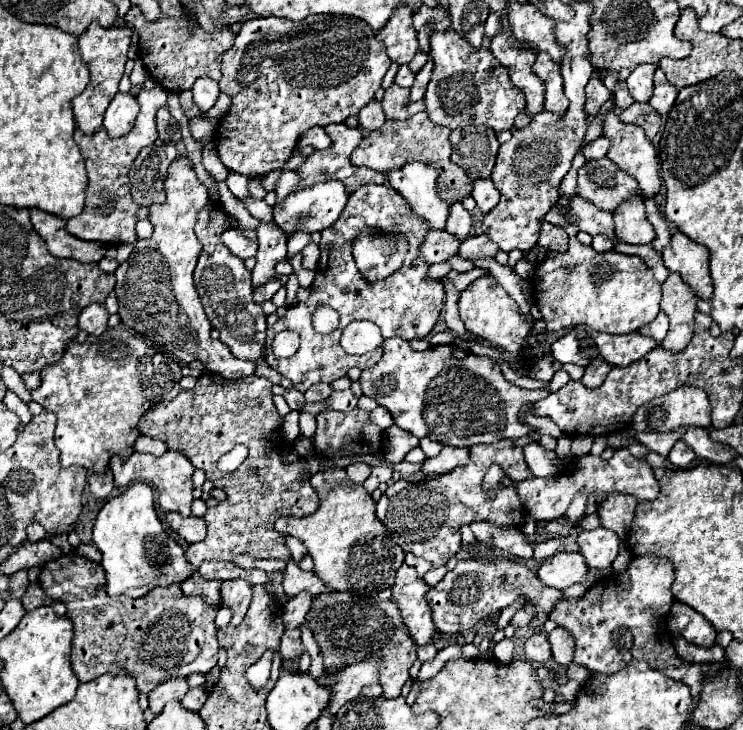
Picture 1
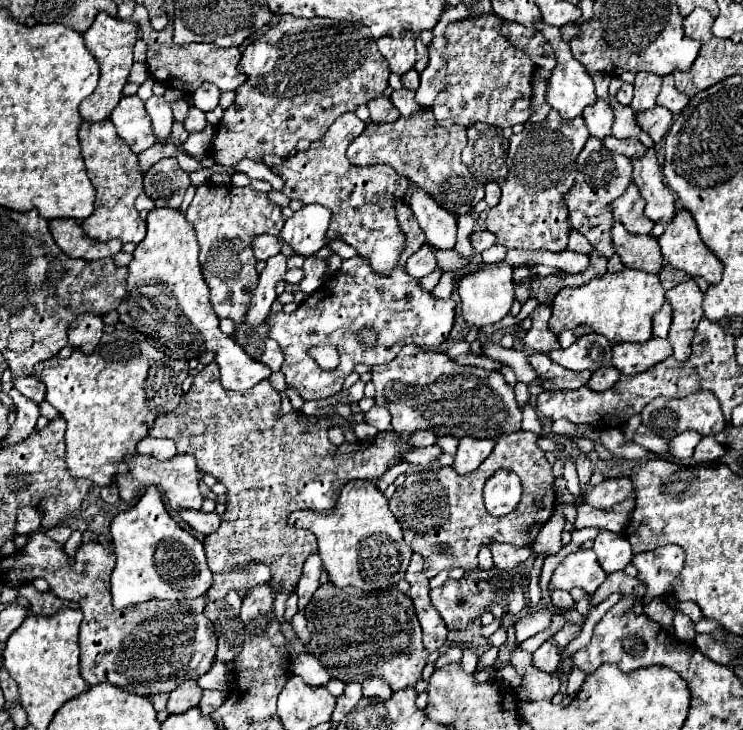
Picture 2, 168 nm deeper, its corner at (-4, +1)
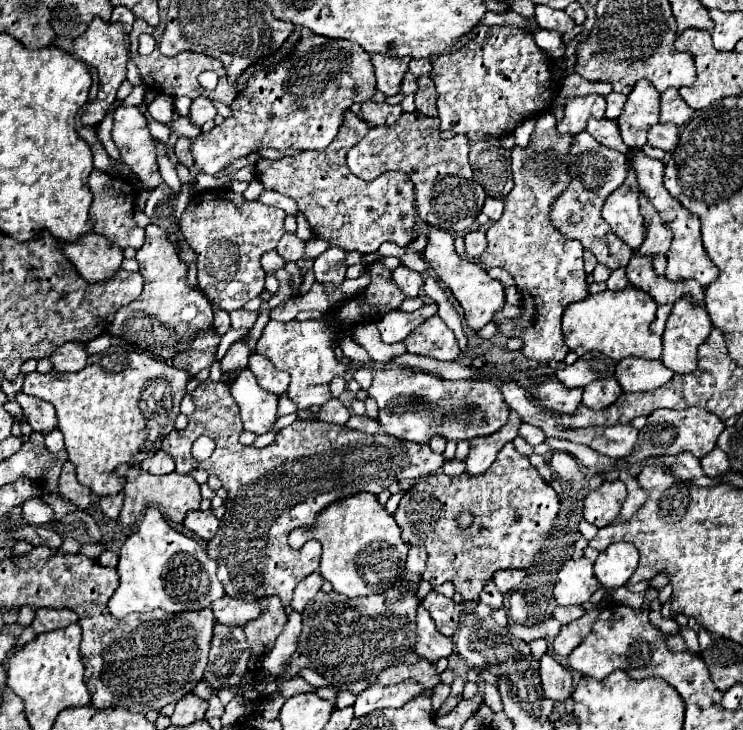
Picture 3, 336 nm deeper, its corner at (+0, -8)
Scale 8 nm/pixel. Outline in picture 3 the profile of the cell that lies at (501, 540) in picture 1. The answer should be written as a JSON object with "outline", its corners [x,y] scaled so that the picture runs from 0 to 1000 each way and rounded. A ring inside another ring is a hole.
{"outline":[[[673,781],[665,789],[665,800],[670,803],[670,808],[676,814],[684,814],[684,811],[692,811],[697,805],[697,800],[703,797],[705,789],[708,789],[705,781]]]}

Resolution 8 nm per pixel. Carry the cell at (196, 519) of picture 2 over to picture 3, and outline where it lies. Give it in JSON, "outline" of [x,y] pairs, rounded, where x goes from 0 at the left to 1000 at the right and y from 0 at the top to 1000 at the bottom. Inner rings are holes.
{"outline":[[[261,699],[261,701],[253,701],[253,707],[248,710],[248,721],[275,740],[283,740],[291,732],[293,718],[296,718],[296,712],[283,699],[277,699],[277,701]]]}

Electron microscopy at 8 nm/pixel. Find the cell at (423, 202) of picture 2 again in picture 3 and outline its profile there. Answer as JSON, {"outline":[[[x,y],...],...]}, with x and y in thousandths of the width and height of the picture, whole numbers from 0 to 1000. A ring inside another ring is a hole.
{"outline":[[[579,312],[571,353],[584,367],[590,381],[606,395],[606,400],[619,414],[619,419],[624,425],[624,433],[627,433],[627,444],[635,452],[646,452],[649,447],[662,441],[665,430],[678,419],[678,392],[670,384],[659,381],[649,364],[641,364],[638,359],[630,359],[630,356],[619,353],[611,342],[611,329],[603,318],[598,318],[592,312]]]}

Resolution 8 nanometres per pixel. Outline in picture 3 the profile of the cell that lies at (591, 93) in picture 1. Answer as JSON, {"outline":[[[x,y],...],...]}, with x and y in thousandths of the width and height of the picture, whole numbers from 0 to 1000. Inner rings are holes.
{"outline":[[[810,162],[810,164],[794,164],[791,167],[791,175],[789,175],[810,200],[816,203],[824,203],[824,205],[832,205],[837,211],[848,208],[848,203],[837,195],[837,186],[832,181],[832,170],[818,164],[818,162]]]}

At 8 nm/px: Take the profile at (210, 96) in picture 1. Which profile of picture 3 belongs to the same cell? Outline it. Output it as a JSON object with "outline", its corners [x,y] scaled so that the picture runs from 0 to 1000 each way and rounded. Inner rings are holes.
{"outline":[[[264,134],[261,140],[258,140],[258,145],[256,145],[256,167],[261,170],[261,173],[272,173],[272,170],[277,170],[280,164],[288,164],[291,162],[291,148],[288,148],[288,142],[285,142],[285,137],[280,137],[280,134]]]}

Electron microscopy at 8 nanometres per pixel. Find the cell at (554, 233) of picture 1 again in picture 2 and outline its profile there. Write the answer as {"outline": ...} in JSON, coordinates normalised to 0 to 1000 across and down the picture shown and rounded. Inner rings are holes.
{"outline":[[[767,314],[764,341],[767,341],[767,344],[775,344],[775,347],[794,347],[794,344],[797,344],[797,336],[794,336],[791,327],[789,327],[786,322],[781,322],[775,314]]]}

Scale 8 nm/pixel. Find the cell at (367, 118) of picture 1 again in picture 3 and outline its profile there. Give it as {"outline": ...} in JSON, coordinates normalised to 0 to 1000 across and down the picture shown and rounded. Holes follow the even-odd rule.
{"outline":[[[490,140],[487,142],[487,162],[498,173],[528,173],[541,156],[538,145],[525,145],[520,140],[506,142],[506,140]]]}

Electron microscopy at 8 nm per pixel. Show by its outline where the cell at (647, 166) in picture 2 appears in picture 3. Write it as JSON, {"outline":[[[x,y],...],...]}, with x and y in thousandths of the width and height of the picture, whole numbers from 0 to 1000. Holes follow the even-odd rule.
{"outline":[[[861,268],[861,288],[867,296],[869,326],[867,326],[864,337],[859,340],[859,345],[864,351],[878,351],[878,353],[886,348],[896,351],[896,345],[902,342],[904,318],[899,318],[899,312],[894,312],[894,307],[888,307],[888,296],[869,268]]]}

